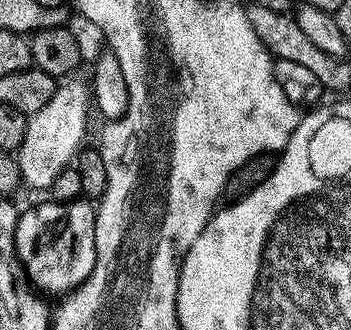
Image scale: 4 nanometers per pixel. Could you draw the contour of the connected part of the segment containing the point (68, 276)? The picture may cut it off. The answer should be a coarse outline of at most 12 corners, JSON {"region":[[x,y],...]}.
{"region":[[47,200],[16,220],[37,291],[67,295],[96,259],[88,200]]}

